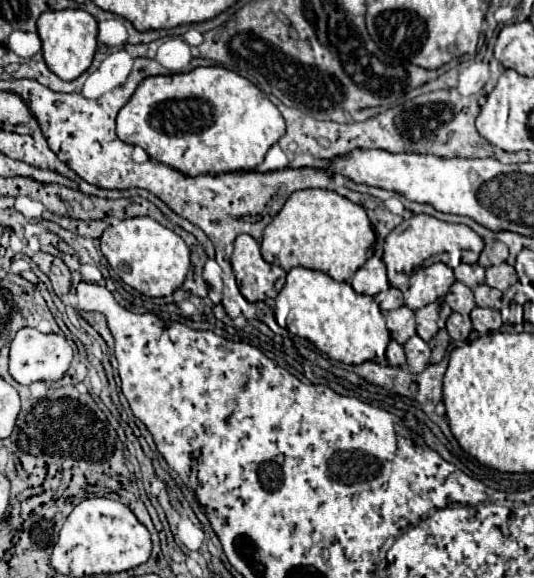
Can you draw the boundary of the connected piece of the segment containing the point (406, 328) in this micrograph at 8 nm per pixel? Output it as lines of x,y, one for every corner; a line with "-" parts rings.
406,306
386,312
386,324
392,334
392,340
396,340
398,344
406,344
416,334
414,312

